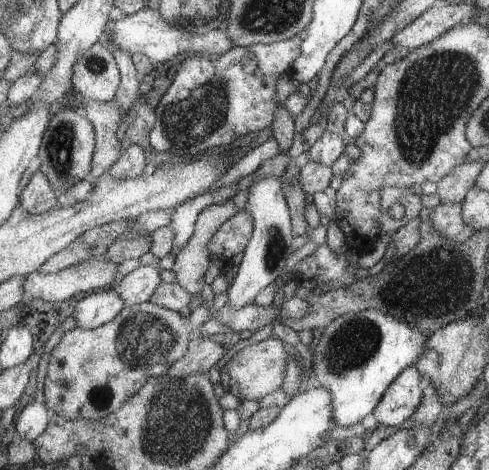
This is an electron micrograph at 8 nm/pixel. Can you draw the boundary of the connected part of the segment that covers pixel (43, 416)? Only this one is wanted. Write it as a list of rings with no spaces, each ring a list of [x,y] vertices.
[[[25,400],[25,406],[16,418],[16,430],[22,438],[33,441],[48,426],[51,412],[44,403]]]

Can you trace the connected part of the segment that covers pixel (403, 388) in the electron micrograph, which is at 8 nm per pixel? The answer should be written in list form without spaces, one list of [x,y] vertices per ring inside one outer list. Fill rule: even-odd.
[[[416,366],[404,369],[372,412],[384,426],[399,426],[416,412],[418,402],[422,402],[420,374]]]

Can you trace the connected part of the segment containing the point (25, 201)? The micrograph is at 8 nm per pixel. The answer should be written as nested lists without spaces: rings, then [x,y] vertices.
[[[37,170],[28,185],[24,187],[19,206],[32,215],[43,215],[59,204],[58,195],[54,192],[49,180]]]

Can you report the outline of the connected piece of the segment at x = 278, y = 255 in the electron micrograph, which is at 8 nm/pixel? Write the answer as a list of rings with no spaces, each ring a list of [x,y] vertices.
[[[274,176],[259,178],[248,188],[248,201],[245,206],[253,218],[253,231],[249,243],[236,261],[235,278],[227,290],[229,307],[235,309],[252,305],[256,296],[282,274],[288,256],[293,252],[291,214],[283,193],[283,180]]]

